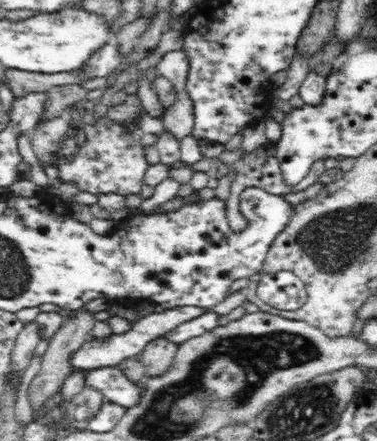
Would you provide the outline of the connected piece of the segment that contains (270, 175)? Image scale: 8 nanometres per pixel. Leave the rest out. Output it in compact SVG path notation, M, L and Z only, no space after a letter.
M269 145L264 146L263 149L256 149L247 155L244 155L240 160L234 163L234 166L236 168L236 174L234 175L231 183L229 197L225 201L225 203L227 203L226 218L228 225L231 226L233 231L241 231L248 226L246 218L243 217L241 211L241 195L245 188L259 188L265 190L267 193L278 196L287 195L287 193L299 193L299 191L307 189L309 185L317 183L319 181L319 177L323 175L324 171L326 171L324 159L316 159L315 163L311 166L311 171L308 171L307 175L305 175L297 185L293 185L293 187L291 187L286 184L283 176L279 175L280 164L275 156L274 148Z

